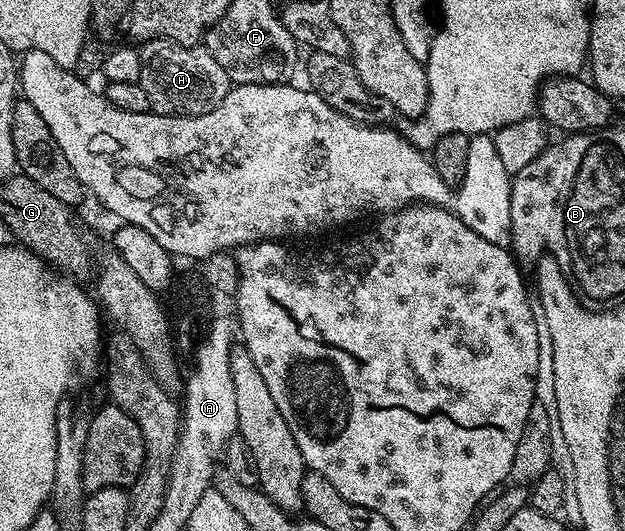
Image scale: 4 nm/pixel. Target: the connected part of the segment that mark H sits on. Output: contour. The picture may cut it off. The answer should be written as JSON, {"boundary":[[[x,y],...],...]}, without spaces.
{"boundary":[[[151,39],[138,48],[141,61],[141,77],[138,83],[145,89],[145,97],[149,97],[151,111],[156,115],[200,115],[209,113],[227,96],[233,84],[231,78],[213,61],[206,46],[183,47],[170,39]]]}

